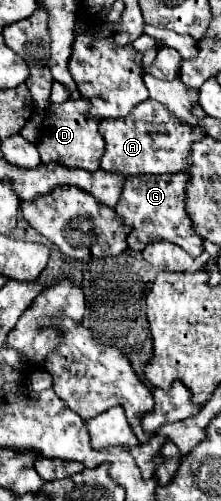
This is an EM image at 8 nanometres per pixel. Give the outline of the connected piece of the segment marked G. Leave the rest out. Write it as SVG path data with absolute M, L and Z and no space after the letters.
M159 174L159 176L135 176L127 178L127 186L123 188L123 198L117 204L117 214L123 222L133 228L129 238L131 250L143 250L147 244L153 242L173 242L181 246L187 254L197 258L203 252L203 238L191 230L191 220L187 218L183 206L187 174Z

